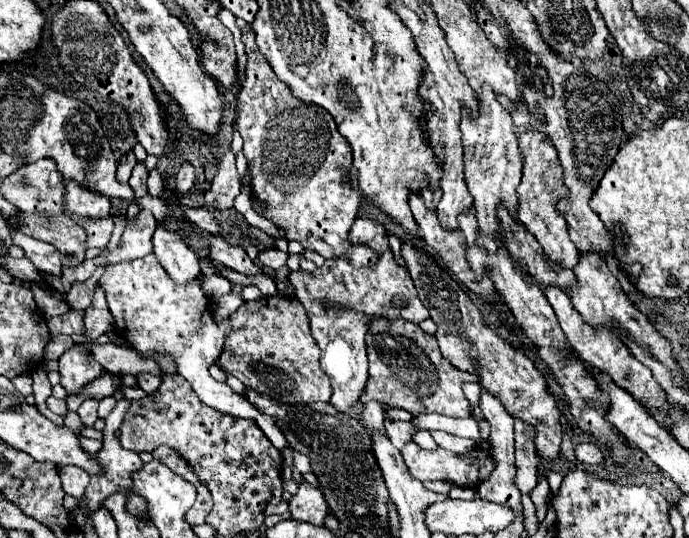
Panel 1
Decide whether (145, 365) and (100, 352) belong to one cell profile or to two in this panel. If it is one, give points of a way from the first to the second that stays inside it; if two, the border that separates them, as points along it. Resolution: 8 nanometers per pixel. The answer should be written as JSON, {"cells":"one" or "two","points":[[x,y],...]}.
{"cells":"one","points":[[123,354]]}

